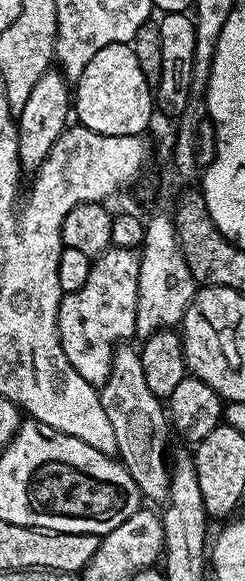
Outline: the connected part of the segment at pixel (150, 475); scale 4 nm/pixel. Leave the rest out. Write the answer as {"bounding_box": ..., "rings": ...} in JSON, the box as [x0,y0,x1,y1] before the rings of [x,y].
{"bounding_box":[98,346,169,501],"rings":[[[131,346],[116,347],[113,366],[109,378],[98,389],[99,401],[117,434],[118,457],[129,470],[133,482],[137,482],[139,491],[148,501],[167,499],[167,481],[169,479],[169,452],[167,456],[167,416],[165,404],[160,397],[149,390],[145,374],[141,371],[141,358]]]}

